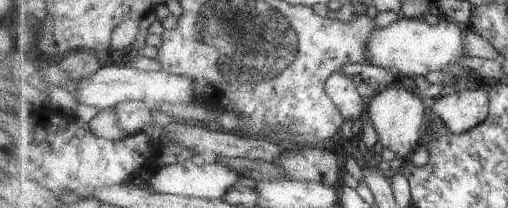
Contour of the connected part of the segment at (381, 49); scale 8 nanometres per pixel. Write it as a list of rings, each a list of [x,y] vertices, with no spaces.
[[[399,16],[395,22],[375,28],[367,40],[367,60],[386,71],[397,72],[399,77],[424,76],[455,64],[458,58],[468,57],[464,50],[463,28],[450,19],[442,18],[438,25],[430,26],[422,19]]]

